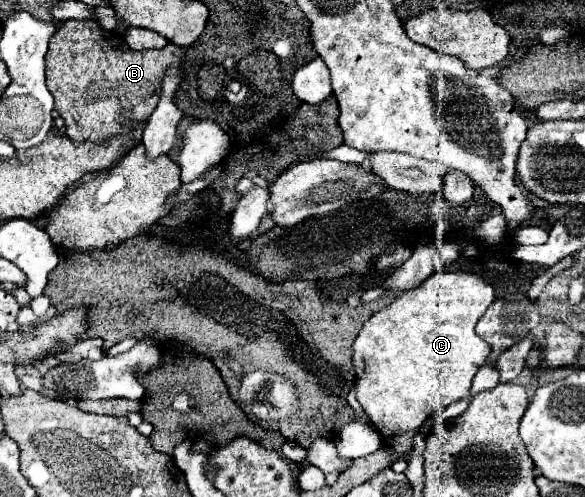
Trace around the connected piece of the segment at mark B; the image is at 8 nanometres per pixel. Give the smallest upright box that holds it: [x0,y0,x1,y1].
[46,21,180,143]

